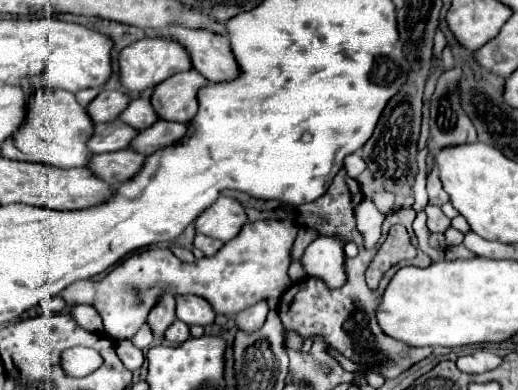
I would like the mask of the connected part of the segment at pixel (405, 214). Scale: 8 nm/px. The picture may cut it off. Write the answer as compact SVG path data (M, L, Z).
M403 206L403 208L399 208L399 210L395 210L395 212L389 214L389 218L383 222L383 232L387 232L389 226L393 226L393 224L403 224L403 226L407 226L407 230L411 232L411 222L413 222L413 220L415 220L413 208Z

